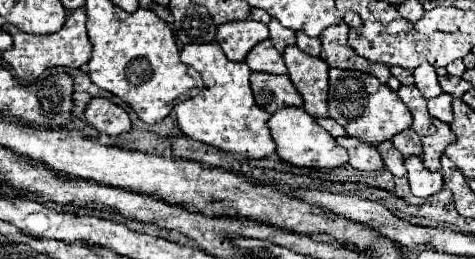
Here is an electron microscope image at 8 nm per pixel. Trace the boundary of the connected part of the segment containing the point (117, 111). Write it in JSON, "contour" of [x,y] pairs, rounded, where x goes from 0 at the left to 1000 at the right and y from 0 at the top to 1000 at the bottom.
{"contour":[[[194,378],[185,394],[177,448],[189,486],[198,486],[202,502],[227,525],[253,525],[278,494],[274,448],[265,440],[265,425],[223,378]]]}

